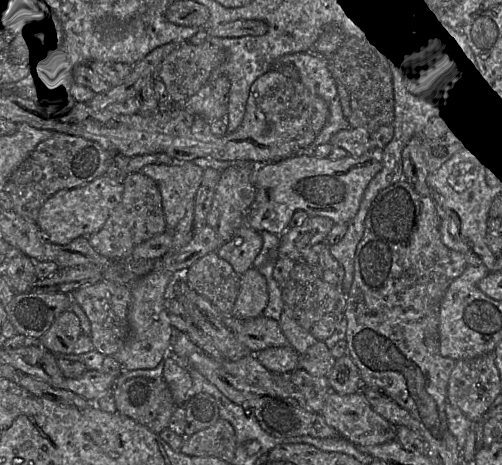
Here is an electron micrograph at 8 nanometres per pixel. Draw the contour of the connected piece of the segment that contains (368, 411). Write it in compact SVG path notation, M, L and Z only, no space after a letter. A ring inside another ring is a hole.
M332 391L325 400L321 415L329 426L338 431L341 437L354 445L378 445L397 438L397 426L378 414L362 391L347 395L340 395Z

